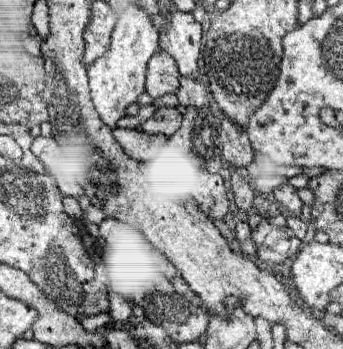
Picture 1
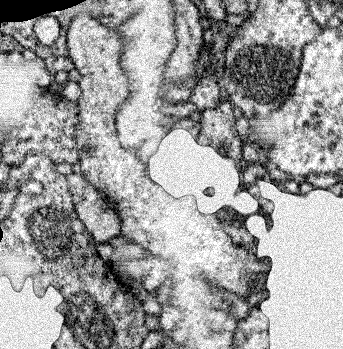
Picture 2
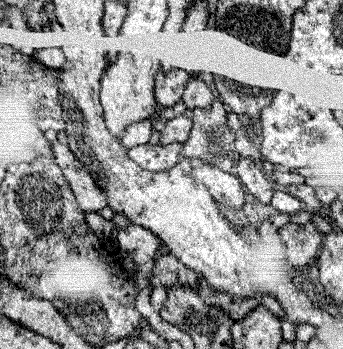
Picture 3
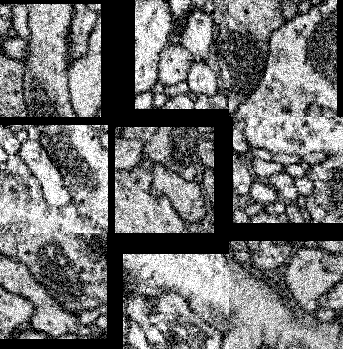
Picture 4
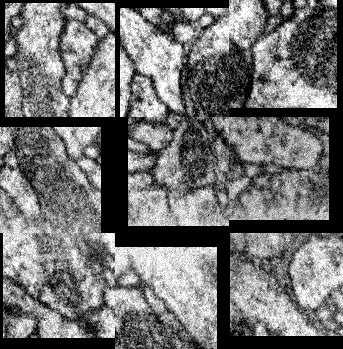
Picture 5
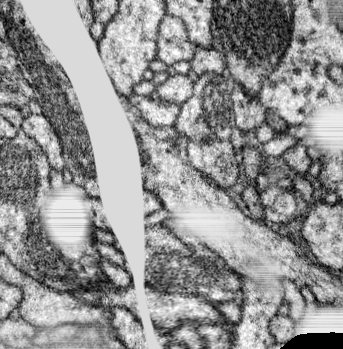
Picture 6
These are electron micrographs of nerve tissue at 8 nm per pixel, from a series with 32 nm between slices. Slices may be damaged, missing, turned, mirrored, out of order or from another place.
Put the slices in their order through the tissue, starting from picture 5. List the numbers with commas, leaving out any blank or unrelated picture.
5, 6, 1, 4, 3, 2

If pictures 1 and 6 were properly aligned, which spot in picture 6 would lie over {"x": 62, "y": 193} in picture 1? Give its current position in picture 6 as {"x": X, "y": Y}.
{"x": 51, "y": 170}

